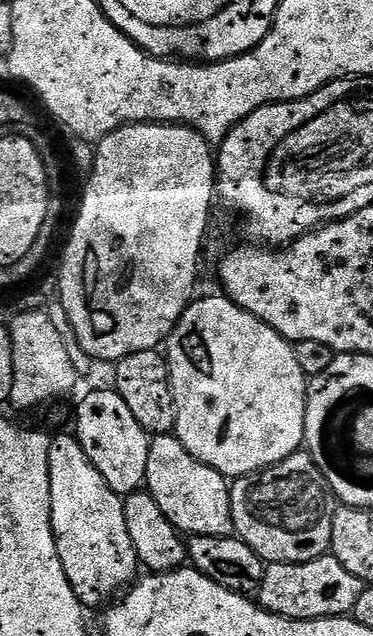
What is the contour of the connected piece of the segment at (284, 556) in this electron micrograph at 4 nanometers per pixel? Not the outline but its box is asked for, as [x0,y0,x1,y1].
[230,452,335,564]

